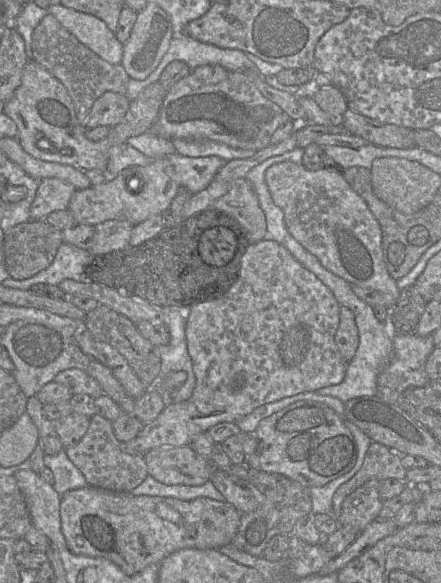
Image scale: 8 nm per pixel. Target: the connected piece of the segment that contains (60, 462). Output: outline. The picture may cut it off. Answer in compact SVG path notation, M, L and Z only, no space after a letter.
M65 449L56 455L44 455L44 464L54 474L54 489L63 495L67 491L88 486L81 471L68 458Z

